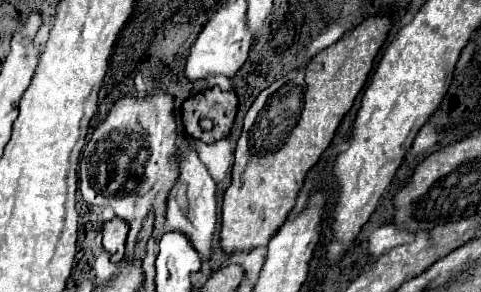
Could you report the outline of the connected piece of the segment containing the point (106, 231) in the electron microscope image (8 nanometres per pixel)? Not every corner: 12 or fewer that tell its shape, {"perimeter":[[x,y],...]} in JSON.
{"perimeter":[[127,223],[103,225],[103,247],[113,263],[125,259]]}

